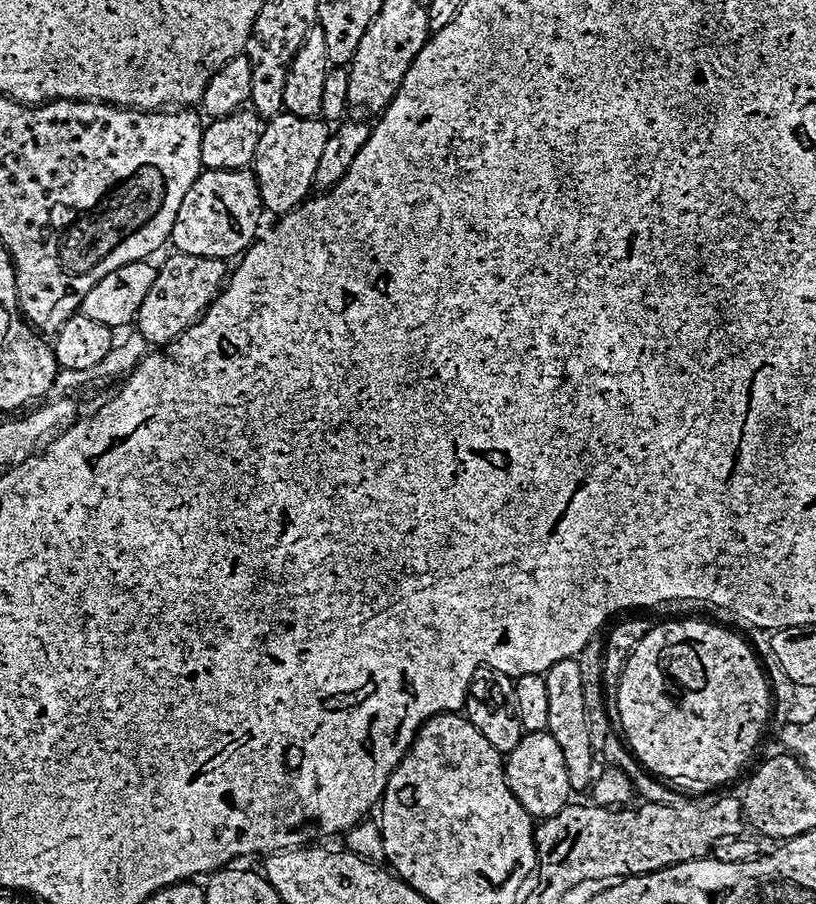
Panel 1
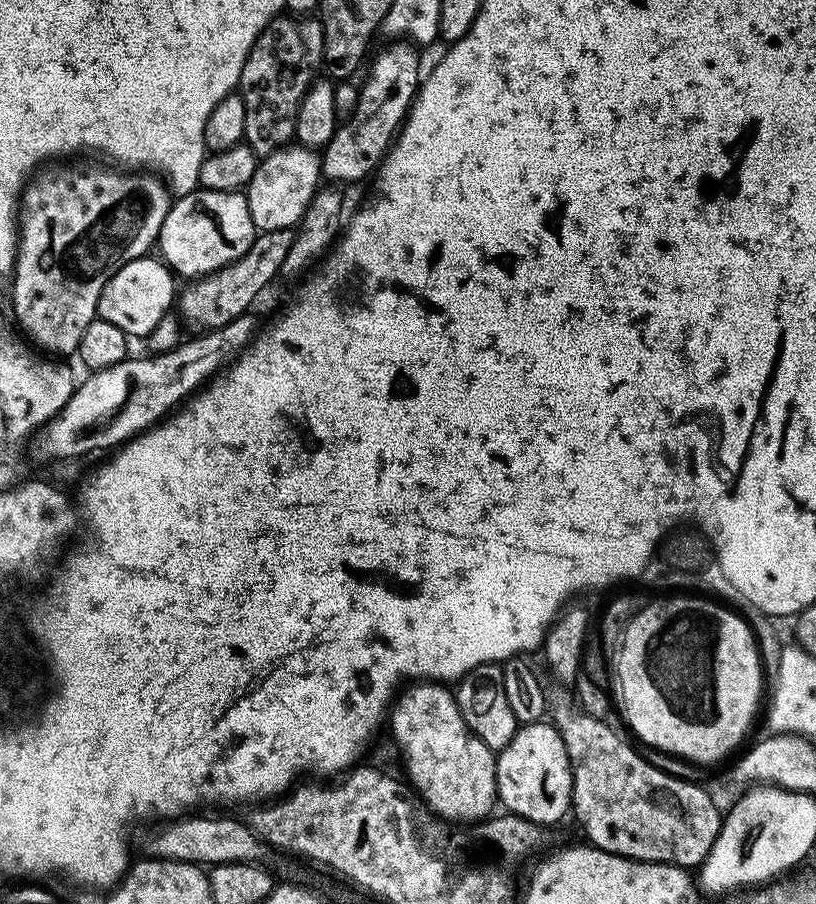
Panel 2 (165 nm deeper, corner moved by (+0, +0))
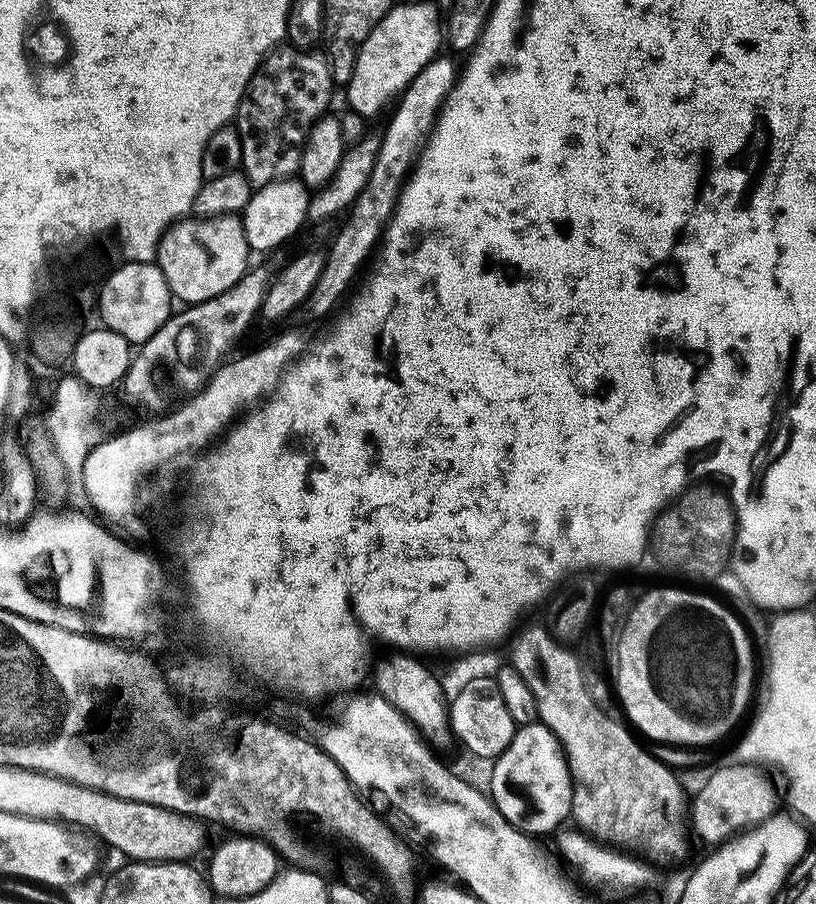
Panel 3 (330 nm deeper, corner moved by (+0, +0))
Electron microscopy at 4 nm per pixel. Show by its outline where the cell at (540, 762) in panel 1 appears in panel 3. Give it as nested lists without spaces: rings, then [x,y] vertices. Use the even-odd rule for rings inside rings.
[[[539,722],[517,727],[510,746],[494,760],[494,778],[490,789],[490,799],[509,823],[525,834],[532,832],[552,832],[572,811],[572,775],[568,772],[568,760],[564,757],[558,738],[548,727]]]

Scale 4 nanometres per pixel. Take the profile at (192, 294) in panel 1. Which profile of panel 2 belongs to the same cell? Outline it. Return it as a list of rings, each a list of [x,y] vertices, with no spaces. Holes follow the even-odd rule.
[[[290,228],[260,232],[246,254],[233,264],[227,264],[216,272],[209,272],[191,281],[188,289],[181,291],[178,296],[179,315],[183,323],[192,328],[198,328],[201,333],[210,332],[214,328],[224,327],[230,321],[247,313],[260,296],[260,291],[271,282],[275,276],[281,275],[280,267],[286,262],[286,254],[290,254],[290,246],[296,237],[295,231]]]

